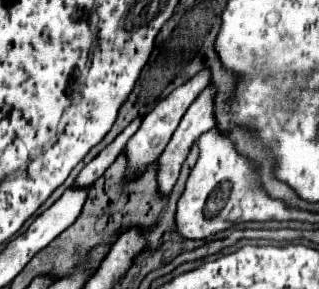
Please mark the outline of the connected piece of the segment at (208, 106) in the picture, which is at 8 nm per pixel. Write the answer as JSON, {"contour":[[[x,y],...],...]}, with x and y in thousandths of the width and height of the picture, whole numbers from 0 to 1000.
{"contour":[[[649,298],[624,325],[624,339],[592,367],[586,394],[574,401],[574,415],[567,415],[561,443],[549,450],[536,491],[524,498],[517,526],[505,533],[498,581],[486,602],[505,685],[536,671],[536,657],[561,616],[567,574],[574,574],[586,533],[599,526],[605,498],[624,484],[630,464],[643,464],[649,450],[668,443],[668,429],[674,429],[668,332],[674,332],[674,311],[661,298]]]}

